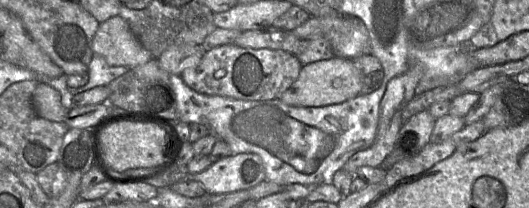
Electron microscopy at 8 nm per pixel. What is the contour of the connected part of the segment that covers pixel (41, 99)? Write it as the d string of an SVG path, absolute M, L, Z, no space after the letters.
M38 81L33 96L32 104L38 116L53 122L65 122L68 110L62 105L59 91L45 81Z

